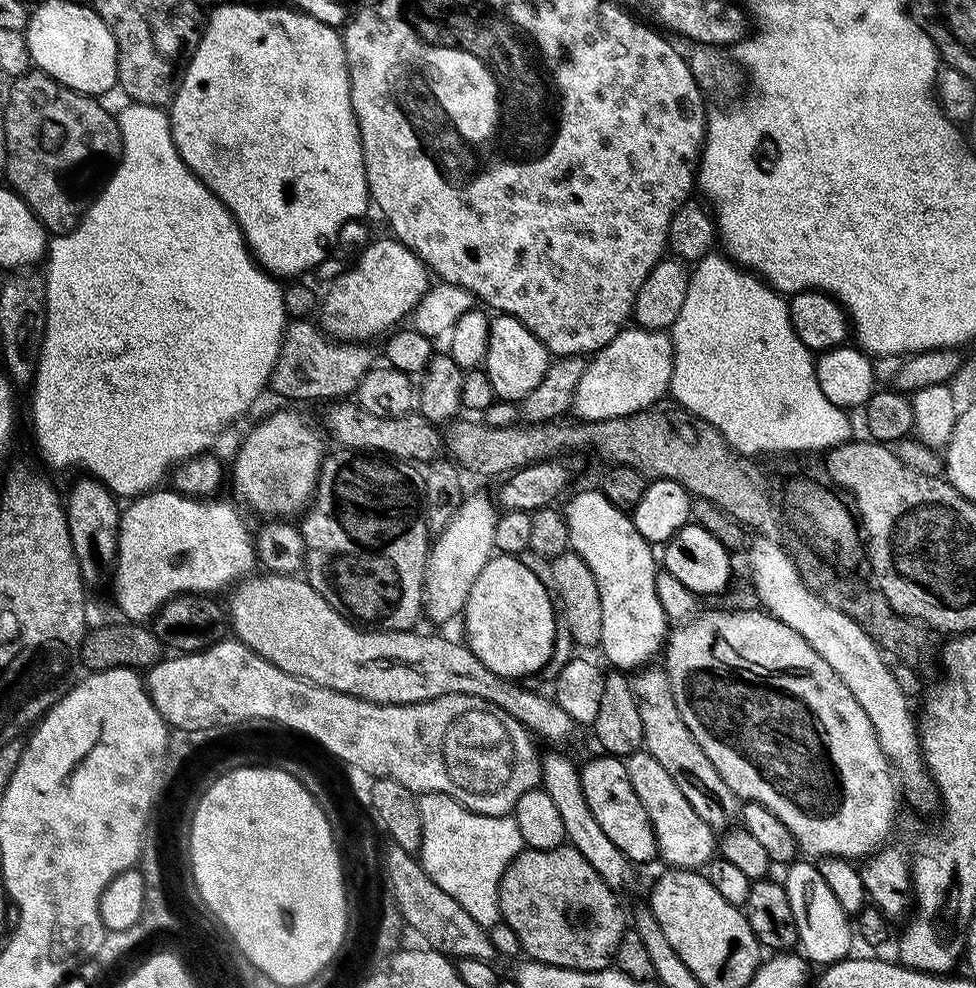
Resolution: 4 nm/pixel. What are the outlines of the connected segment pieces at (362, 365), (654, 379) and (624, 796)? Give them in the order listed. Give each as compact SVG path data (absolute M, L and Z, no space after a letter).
M289 319L284 325L284 337L280 339L278 358L272 367L271 391L276 391L284 400L336 402L341 398L351 397L355 393L356 387L362 382L362 378L374 366L372 352L368 348L371 347L364 342L337 342L333 337L321 331L311 319Z
M625 326L604 348L585 363L582 378L574 390L571 411L580 422L609 420L634 414L638 410L659 404L665 399L672 382L672 337L667 331L651 332L639 326Z
M599 754L585 768L579 769L582 782L582 794L586 794L586 806L590 806L590 814L602 831L633 865L648 864L657 859L656 835L652 829L650 818L646 814L646 806L642 806L638 794L634 794L634 786L630 786L630 778L626 774L624 760L618 756Z

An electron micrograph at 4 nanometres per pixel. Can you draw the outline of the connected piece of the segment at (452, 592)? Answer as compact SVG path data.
M469 495L461 502L459 510L449 518L444 529L431 541L428 553L428 567L424 573L424 603L423 611L436 624L444 624L461 615L464 610L464 603L468 601L470 590L482 574L482 570L488 565L494 555L494 526L498 515L498 508L484 496Z

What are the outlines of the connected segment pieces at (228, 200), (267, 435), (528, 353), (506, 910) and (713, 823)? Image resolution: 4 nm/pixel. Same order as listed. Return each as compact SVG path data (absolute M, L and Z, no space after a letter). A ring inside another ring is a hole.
M224 4L213 12L211 9L204 32L200 35L200 45L188 61L188 67L176 88L176 97L170 105L172 141L182 162L186 162L188 169L228 207L240 233L244 235L244 243L252 253L253 260L273 278L296 278L299 272L308 272L318 267L327 258L328 247L335 242L344 224L358 219L370 208L362 142L350 98L348 59L344 53L343 35L333 25L313 16L311 11L303 11L295 12L292 8L255 8L252 4Z
M304 412L270 413L241 442L232 468L230 464L230 484L232 480L238 495L245 496L252 504L264 503L265 510L277 512L280 515L277 517L299 517L316 494L316 479L326 450L322 432L321 436L315 422Z
M496 314L490 320L490 338L488 353L483 367L490 378L490 386L494 386L494 394L501 400L519 402L523 400L546 374L550 363L548 347L535 336L518 318Z
M561 846L554 850L521 850L500 879L498 903L503 923L514 930L521 949L529 952L527 955L533 961L596 972L607 969L613 963L620 937L626 931L616 896L617 893L608 888L606 882L602 882L594 866L590 866L590 862L586 862L576 848Z
M645 666L631 677L631 682L638 714L642 717L644 748L651 756L658 758L658 763L670 774L670 778L674 778L678 790L682 790L686 802L690 802L690 807L698 813L698 818L702 818L702 822L706 822L714 830L731 829L740 820L742 801L734 794L734 790L730 790L730 786L726 786L726 782L722 782L722 774L714 770L714 762L706 758L702 746L694 742L694 734L690 734L686 722L682 722L682 714L678 714L678 702L674 702L674 690L670 686L668 673L660 666Z

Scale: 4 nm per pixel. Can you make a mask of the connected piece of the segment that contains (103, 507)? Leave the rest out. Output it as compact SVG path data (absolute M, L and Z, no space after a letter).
M87 474L79 477L72 484L64 500L64 513L68 519L70 542L78 558L80 573L85 585L100 584L111 577L116 566L116 547L120 533L120 514L122 511L117 497L100 480Z

